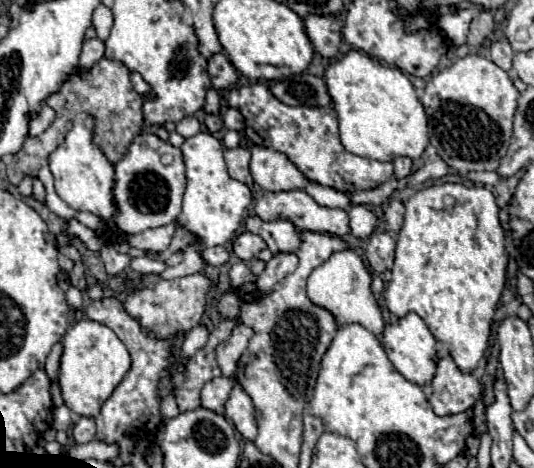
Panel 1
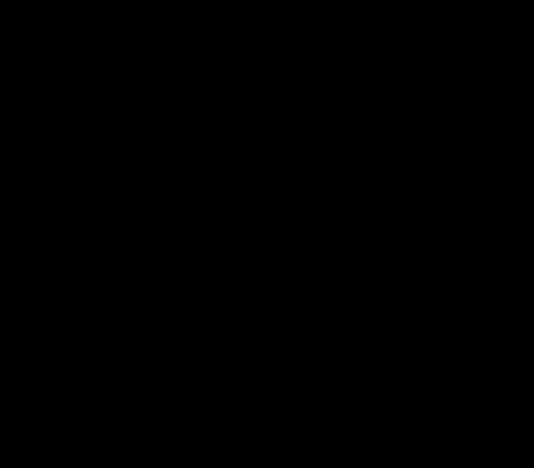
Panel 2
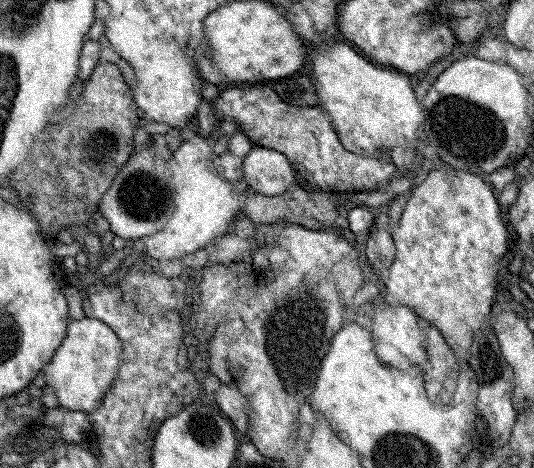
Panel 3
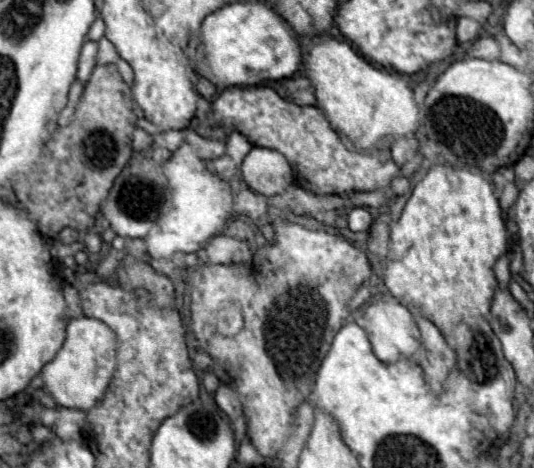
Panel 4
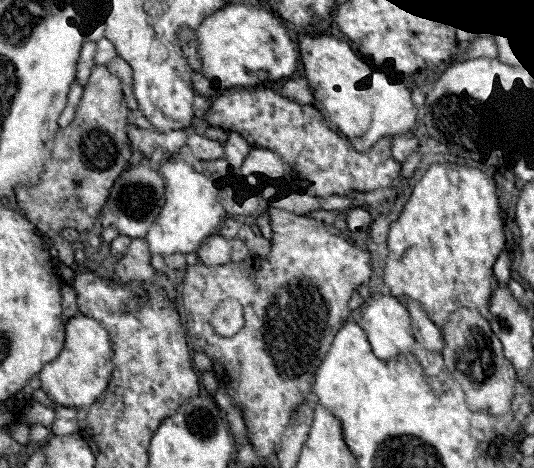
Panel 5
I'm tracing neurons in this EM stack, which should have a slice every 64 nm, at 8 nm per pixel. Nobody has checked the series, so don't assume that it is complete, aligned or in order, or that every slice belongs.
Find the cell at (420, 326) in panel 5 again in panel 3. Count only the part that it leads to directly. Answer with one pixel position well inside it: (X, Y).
(441, 367)

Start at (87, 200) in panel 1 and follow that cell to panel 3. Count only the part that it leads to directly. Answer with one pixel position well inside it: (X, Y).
(75, 182)

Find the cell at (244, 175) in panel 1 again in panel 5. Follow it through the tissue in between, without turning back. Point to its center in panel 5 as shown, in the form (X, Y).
(214, 171)

